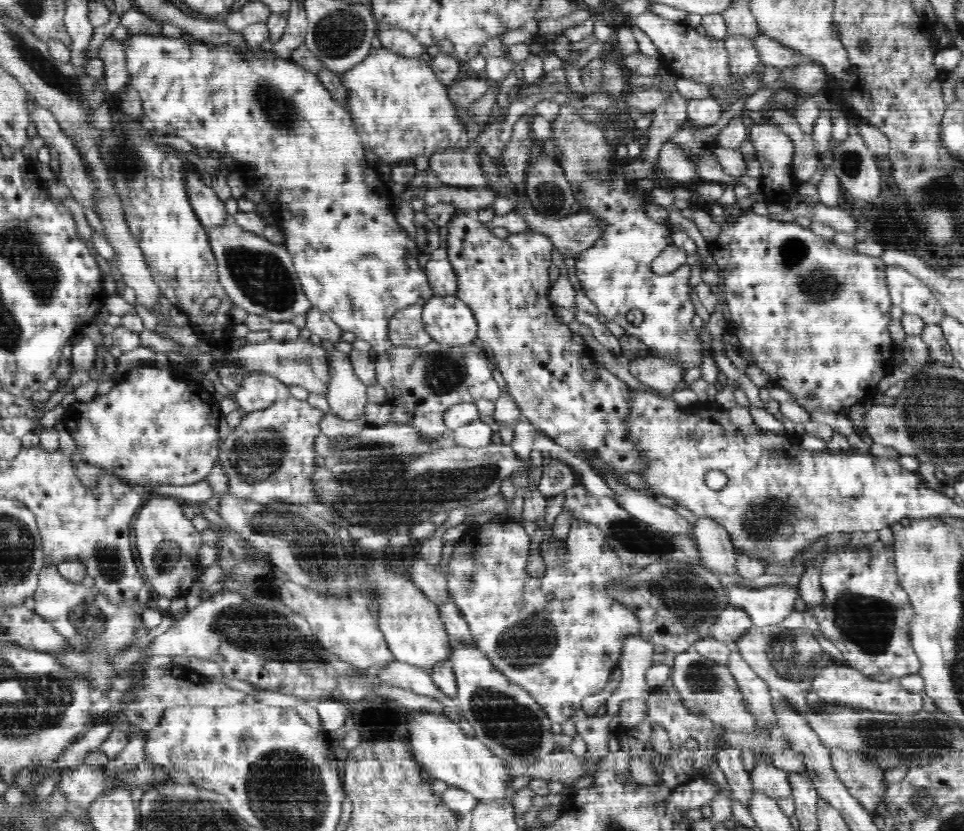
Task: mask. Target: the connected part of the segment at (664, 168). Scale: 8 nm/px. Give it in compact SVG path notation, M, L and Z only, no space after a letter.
M668 141L662 145L657 164L660 166L660 175L678 183L690 182L698 177L696 161L682 151L680 145Z

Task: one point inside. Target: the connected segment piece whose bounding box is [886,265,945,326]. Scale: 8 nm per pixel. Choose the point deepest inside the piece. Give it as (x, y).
(907, 291)

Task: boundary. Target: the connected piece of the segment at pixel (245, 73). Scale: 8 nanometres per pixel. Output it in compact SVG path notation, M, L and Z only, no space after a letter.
M130 32L130 36L132 36L132 40L126 44L126 65L128 65L128 73L130 73L130 85L138 92L145 115L149 116L154 130L159 135L186 138L192 146L207 148L215 155L222 153L232 156L233 160L240 166L248 186L262 192L265 203L270 206L278 228L284 233L285 248L293 257L297 277L308 300L315 308L328 314L342 331L349 331L355 337L369 342L373 355L388 351L392 347L392 340L389 337L390 320L397 315L398 311L404 311L410 305L426 304L426 301L433 296L433 289L432 285L429 284L428 275L424 274L424 270L418 264L420 251L416 242L412 242L408 238L408 233L396 220L393 212L395 189L387 187L383 178L366 160L364 156L366 150L358 131L354 130L350 112L333 99L332 93L321 83L316 73L302 68L296 61L278 57L270 48L250 45L248 41L243 42L241 49L232 43L224 43L223 45L212 43L210 45L205 41L204 44L194 46L194 56L192 56L190 46L182 38L180 40L178 38L164 38L164 36L152 38L148 34L132 34L132 32Z

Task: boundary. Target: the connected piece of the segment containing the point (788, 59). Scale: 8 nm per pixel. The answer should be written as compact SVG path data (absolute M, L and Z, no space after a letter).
M761 34L756 37L755 49L759 56L759 62L762 63L763 66L775 66L776 68L781 69L784 67L798 67L808 63L818 63L818 65L821 65L819 62L813 62L813 60L809 60L809 58L801 56L801 54L796 52L793 48L788 48L787 46L780 44L777 40L772 40L771 38L762 36Z

